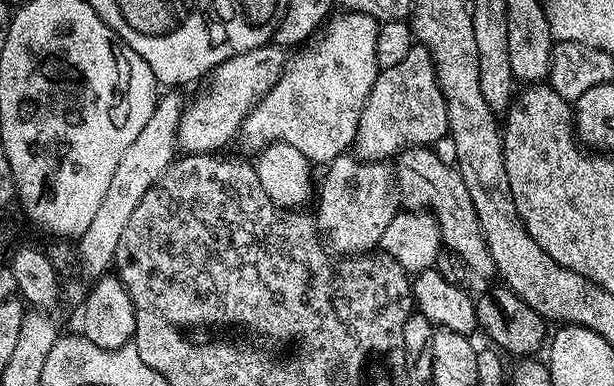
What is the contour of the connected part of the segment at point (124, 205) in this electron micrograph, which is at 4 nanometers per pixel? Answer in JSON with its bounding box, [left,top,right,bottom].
[77,91,185,279]

